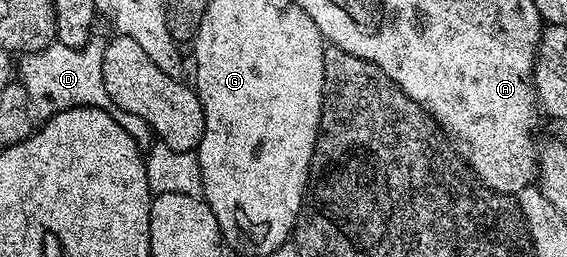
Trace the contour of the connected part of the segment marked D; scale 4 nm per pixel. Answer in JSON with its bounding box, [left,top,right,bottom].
[18,39,113,118]

